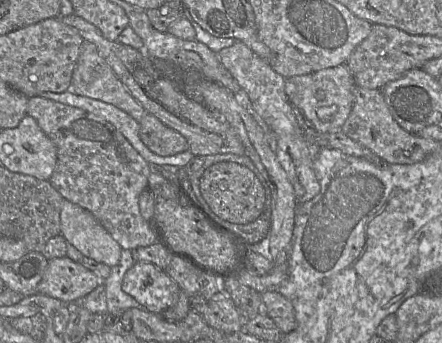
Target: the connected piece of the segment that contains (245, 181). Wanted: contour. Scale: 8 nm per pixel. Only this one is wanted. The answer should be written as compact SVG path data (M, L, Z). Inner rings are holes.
M218 162L209 166L200 178L200 191L212 212L233 224L255 221L266 200L266 191L259 178L246 166L235 162Z

